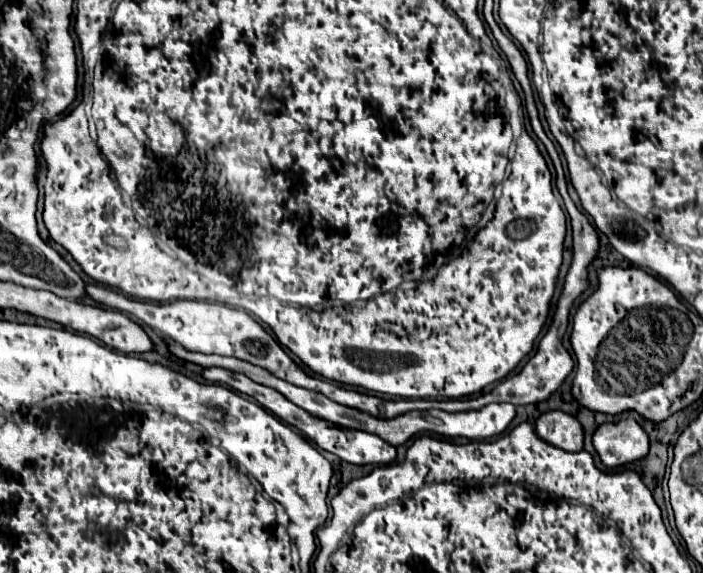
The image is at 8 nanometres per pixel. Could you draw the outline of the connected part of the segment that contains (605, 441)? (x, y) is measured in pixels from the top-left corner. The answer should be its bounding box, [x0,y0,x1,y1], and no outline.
[593,415,649,469]

